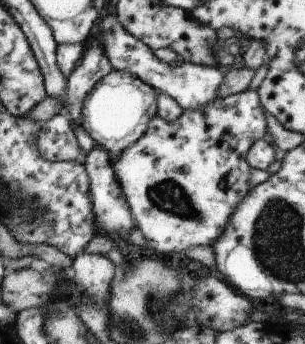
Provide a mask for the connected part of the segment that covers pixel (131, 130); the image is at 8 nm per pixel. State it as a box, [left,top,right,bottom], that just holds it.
[78,70,157,158]

